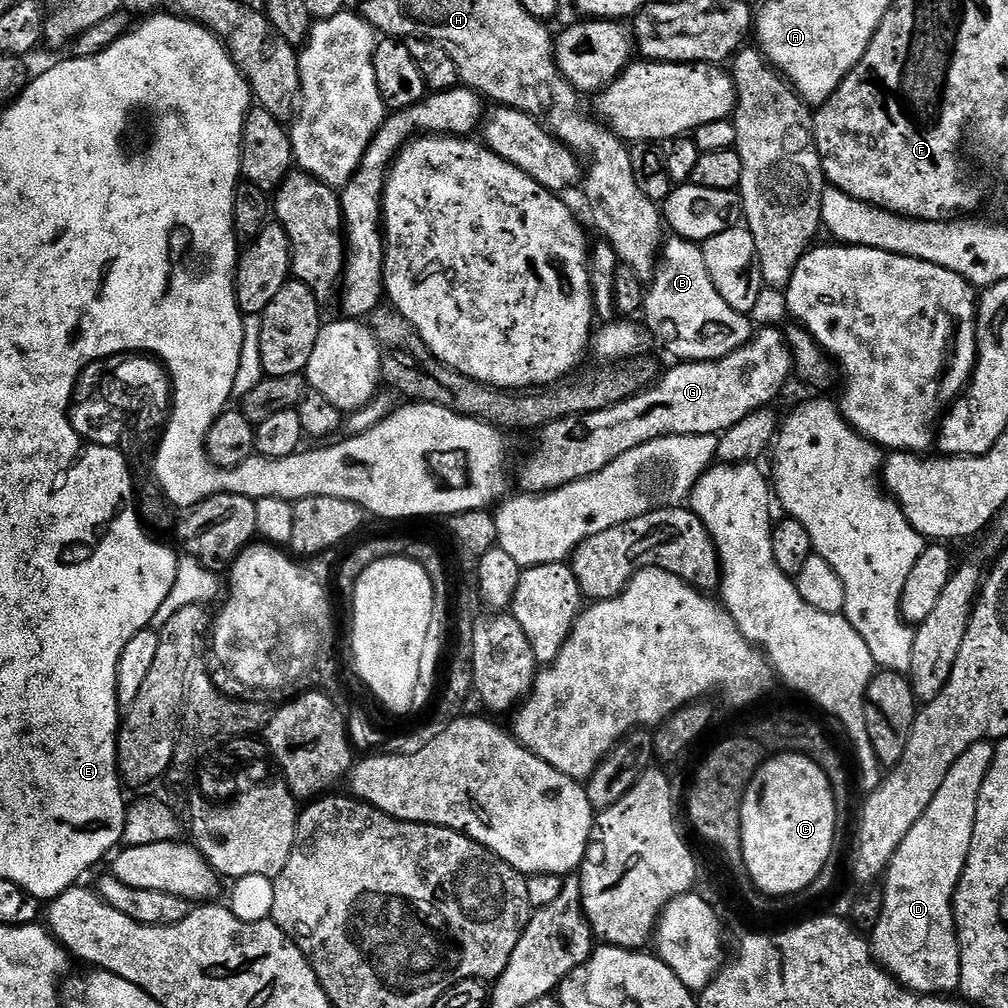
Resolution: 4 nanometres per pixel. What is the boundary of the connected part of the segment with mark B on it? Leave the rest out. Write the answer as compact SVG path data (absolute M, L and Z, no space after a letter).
M671 239L663 241L656 275L644 293L643 323L649 333L655 336L656 332L665 350L677 356L677 361L726 358L752 339L751 319L722 302L722 294L718 294L706 270L703 247L691 240Z

